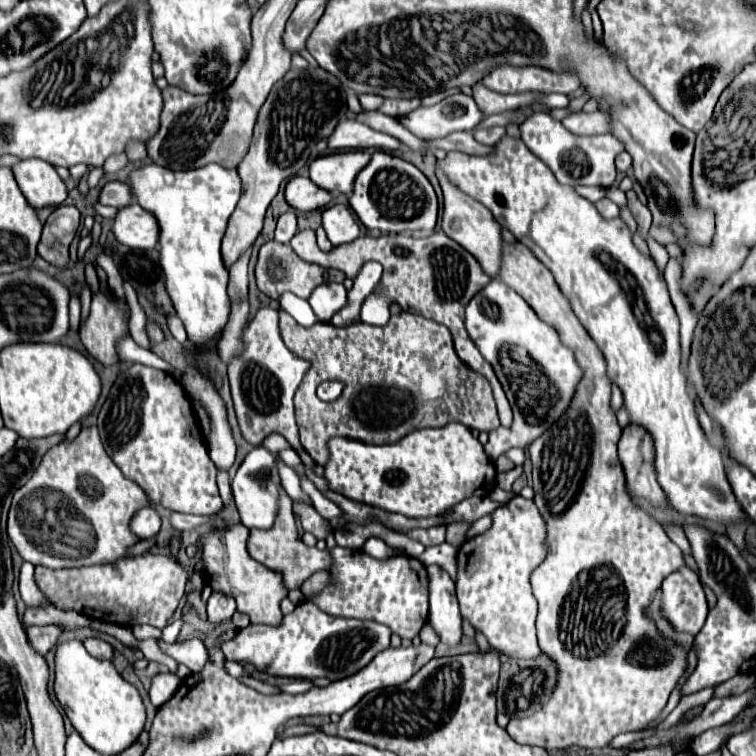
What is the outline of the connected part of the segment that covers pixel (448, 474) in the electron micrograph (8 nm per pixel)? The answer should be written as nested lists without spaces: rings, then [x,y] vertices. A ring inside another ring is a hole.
[[[449,422],[443,428],[423,428],[403,436],[399,442],[393,444],[363,444],[359,440],[349,438],[331,438],[327,442],[329,460],[325,464],[323,478],[327,480],[333,492],[339,492],[351,500],[379,506],[387,512],[399,512],[407,518],[423,518],[423,516],[437,516],[449,510],[451,506],[459,504],[461,500],[473,494],[489,494],[495,484],[495,466],[485,454],[481,442],[467,430],[467,426],[459,422]]]

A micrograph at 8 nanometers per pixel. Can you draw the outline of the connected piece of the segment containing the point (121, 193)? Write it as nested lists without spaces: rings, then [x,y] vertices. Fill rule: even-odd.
[[[107,182],[101,188],[99,194],[99,204],[103,206],[113,206],[113,208],[123,208],[131,204],[131,190],[123,182]]]

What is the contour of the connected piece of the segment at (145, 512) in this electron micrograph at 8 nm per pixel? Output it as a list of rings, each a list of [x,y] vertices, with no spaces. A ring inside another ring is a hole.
[[[143,508],[139,510],[133,518],[131,518],[131,532],[139,538],[139,540],[149,540],[159,532],[161,526],[161,518],[155,512],[155,508]]]

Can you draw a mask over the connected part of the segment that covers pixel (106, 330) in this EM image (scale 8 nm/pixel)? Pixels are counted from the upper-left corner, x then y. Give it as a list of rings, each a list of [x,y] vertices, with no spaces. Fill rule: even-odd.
[[[97,292],[91,302],[91,314],[79,330],[81,342],[85,344],[87,352],[105,366],[115,364],[119,362],[115,344],[125,334],[127,334],[125,314],[107,296]]]

